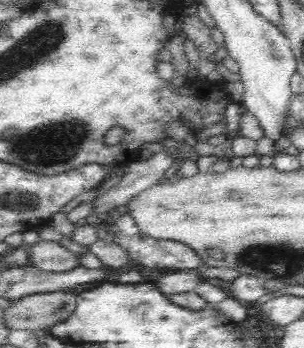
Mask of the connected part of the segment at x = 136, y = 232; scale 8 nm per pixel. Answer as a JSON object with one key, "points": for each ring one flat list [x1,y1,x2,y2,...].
{"points":[[129,213,118,217,116,224,110,227,115,234,113,241,127,250,131,260,136,260,142,266,198,270,203,265,202,259,186,244,174,240,154,240,144,236]]}

